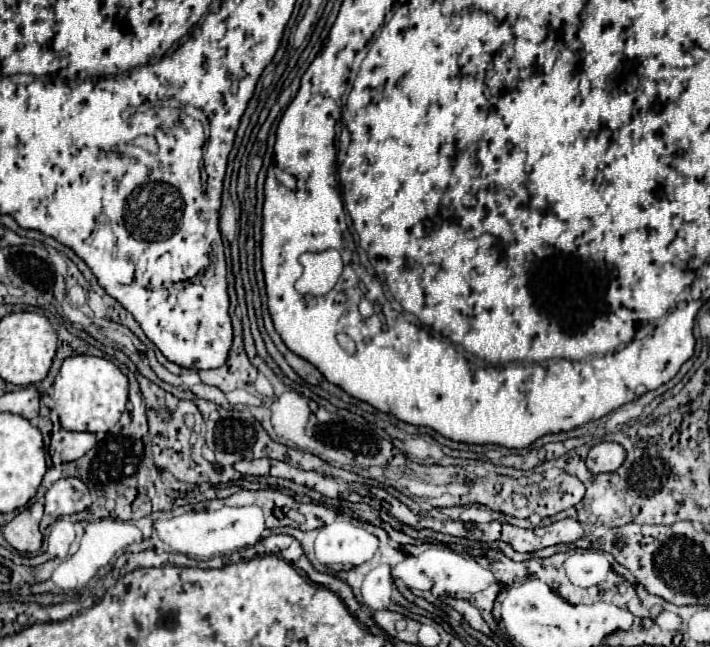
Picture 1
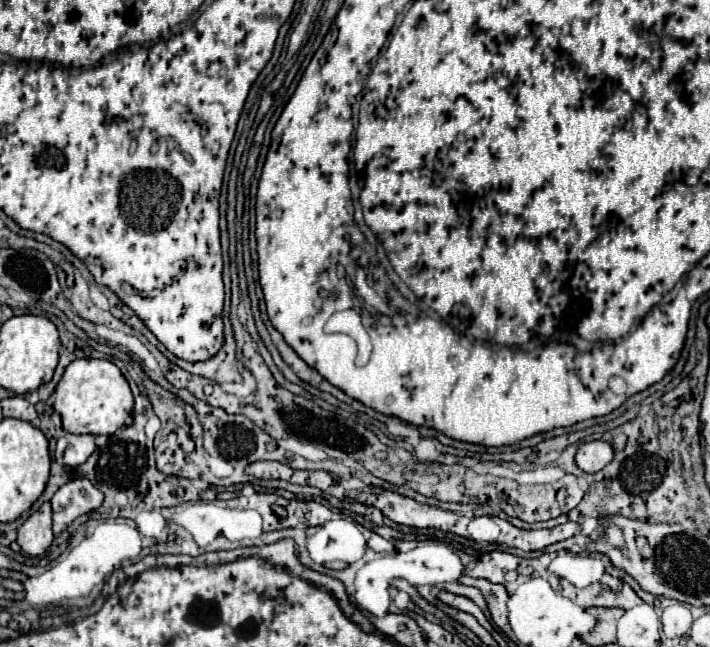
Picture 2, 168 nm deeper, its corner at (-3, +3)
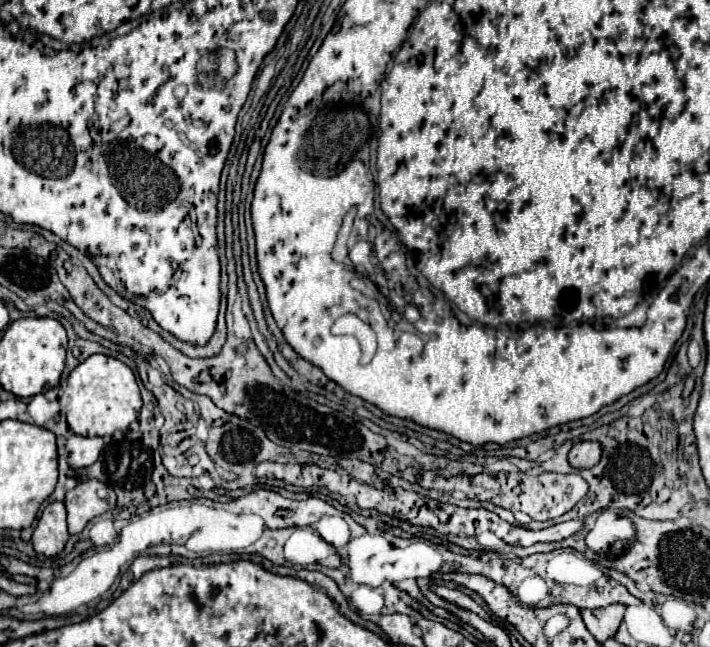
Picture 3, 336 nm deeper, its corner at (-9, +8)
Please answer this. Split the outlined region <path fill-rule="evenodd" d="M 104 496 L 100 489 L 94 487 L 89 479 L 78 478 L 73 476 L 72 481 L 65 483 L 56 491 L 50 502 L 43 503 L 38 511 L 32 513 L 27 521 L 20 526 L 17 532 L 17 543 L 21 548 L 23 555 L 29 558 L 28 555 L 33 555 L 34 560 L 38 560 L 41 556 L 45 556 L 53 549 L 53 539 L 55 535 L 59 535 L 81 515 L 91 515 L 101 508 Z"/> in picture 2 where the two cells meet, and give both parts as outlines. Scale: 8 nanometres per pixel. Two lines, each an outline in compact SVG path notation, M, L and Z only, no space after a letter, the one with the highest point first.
M73 476L56 491L50 501L52 506L52 531L57 536L81 515L91 515L101 508L104 496L89 479Z
M50 502L43 503L38 511L32 513L17 532L17 543L23 555L33 555L34 560L45 556L53 549L55 534L52 531L52 506Z

